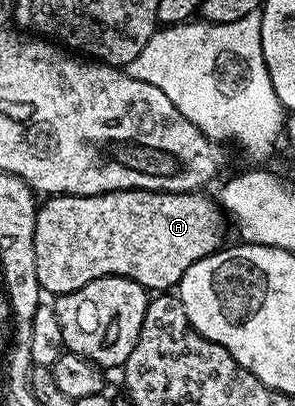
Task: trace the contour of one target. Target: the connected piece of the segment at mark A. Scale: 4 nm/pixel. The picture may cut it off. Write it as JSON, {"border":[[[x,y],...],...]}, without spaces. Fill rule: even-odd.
{"border":[[[122,189],[121,191],[109,191],[101,195],[77,195],[69,197],[66,195],[51,195],[47,201],[38,206],[35,210],[35,230],[33,231],[33,251],[35,252],[35,270],[39,280],[40,290],[44,294],[62,295],[72,293],[85,283],[93,283],[93,279],[98,277],[128,277],[137,283],[141,283],[143,288],[148,291],[171,291],[178,286],[179,280],[197,263],[197,259],[205,259],[210,253],[215,252],[224,244],[223,241],[223,219],[225,213],[214,200],[212,202],[206,197],[206,192],[196,191],[193,193],[166,193],[156,189]]]}

